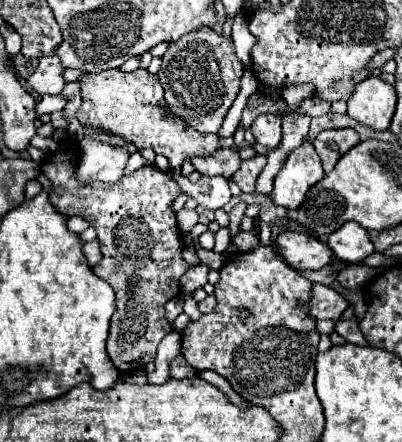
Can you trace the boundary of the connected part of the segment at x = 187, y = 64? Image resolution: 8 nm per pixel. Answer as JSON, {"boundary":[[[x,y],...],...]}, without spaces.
{"boundary":[[[197,31],[169,43],[157,77],[165,91],[165,105],[173,115],[201,133],[217,133],[239,93],[243,71],[231,39],[213,31]]]}

